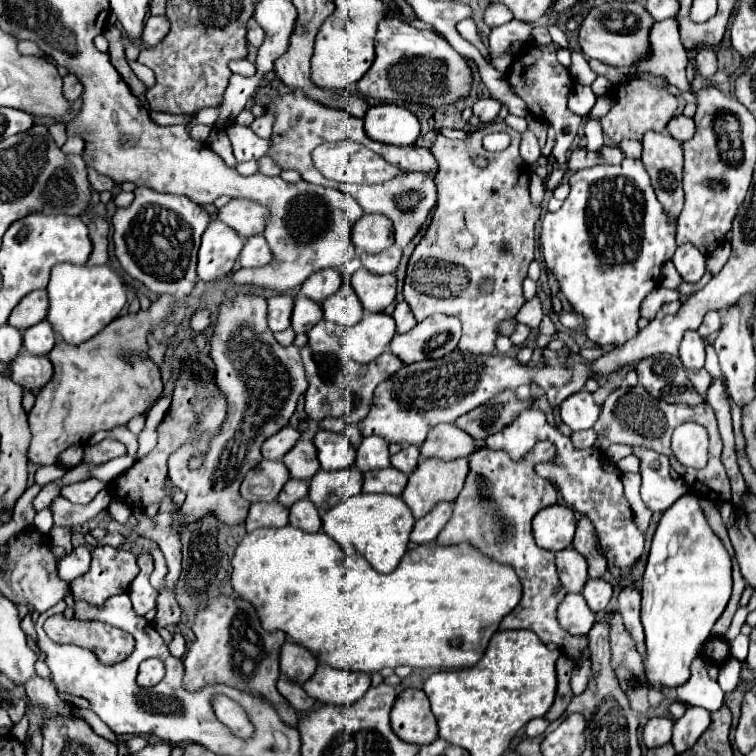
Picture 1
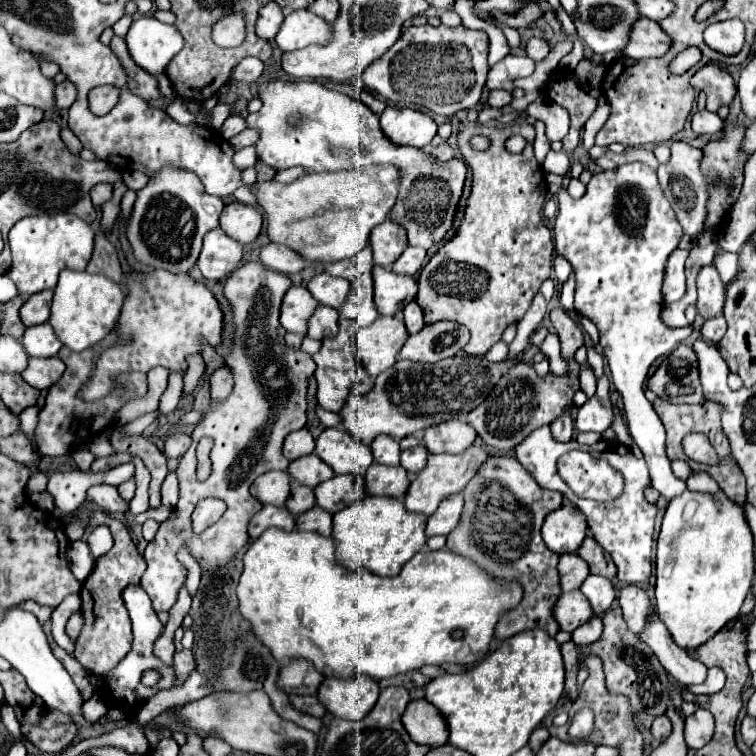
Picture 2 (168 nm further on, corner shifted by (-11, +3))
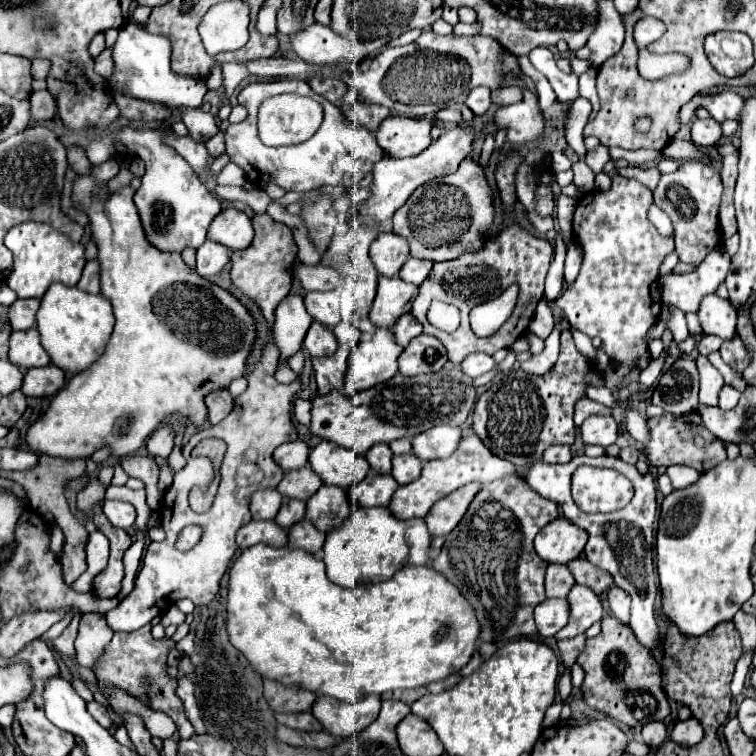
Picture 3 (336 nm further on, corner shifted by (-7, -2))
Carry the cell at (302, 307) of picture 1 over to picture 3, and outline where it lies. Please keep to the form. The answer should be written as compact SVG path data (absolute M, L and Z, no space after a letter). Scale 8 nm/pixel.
M314 321L308 329L308 333L306 333L304 347L312 357L324 357L324 355L332 355L336 351L338 343L336 343L336 337L334 337L332 329Z

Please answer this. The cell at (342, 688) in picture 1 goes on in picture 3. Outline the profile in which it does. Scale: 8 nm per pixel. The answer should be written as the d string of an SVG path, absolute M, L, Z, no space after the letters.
M368 693L358 703L346 703L322 695L314 701L312 713L334 737L352 737L352 733L360 733L378 717L380 697Z

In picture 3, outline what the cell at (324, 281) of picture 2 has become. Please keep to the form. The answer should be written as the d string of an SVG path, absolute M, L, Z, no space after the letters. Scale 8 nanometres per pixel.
M332 289L332 291L310 291L310 293L306 293L304 303L306 303L308 313L316 321L320 321L328 327L334 327L340 321L340 295L336 289Z

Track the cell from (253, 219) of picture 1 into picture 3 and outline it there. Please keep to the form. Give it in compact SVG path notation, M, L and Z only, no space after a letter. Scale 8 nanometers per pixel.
M234 207L222 209L208 229L208 239L226 245L232 251L246 249L252 243L252 237L252 219L244 211L238 211Z

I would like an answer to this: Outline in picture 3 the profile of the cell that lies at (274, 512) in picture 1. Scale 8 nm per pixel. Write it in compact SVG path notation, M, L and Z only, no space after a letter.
M250 521L248 525L240 527L236 543L240 549L248 549L256 543L284 547L288 543L288 533L276 525L276 521Z

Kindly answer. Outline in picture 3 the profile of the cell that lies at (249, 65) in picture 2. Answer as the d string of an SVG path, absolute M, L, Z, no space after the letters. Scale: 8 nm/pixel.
M224 63L222 65L222 79L224 79L224 89L227 97L230 97L234 91L236 91L236 87L242 83L242 81L246 81L248 79L248 69L246 69L246 65L240 65L240 63Z

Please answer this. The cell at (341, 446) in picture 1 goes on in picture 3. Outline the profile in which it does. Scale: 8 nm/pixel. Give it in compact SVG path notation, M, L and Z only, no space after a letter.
M328 439L320 441L310 451L310 465L326 485L340 485L346 491L362 481L370 469L362 455L356 455Z

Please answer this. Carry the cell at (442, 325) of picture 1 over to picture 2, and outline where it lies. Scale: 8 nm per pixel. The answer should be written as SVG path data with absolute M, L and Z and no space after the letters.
M436 322L412 334L402 346L400 356L404 360L432 364L456 356L468 340L470 334L464 326L456 322Z

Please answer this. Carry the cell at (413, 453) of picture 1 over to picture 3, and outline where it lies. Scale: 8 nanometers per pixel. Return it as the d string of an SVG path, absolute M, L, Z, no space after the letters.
M414 453L392 457L392 477L396 477L400 485L406 485L416 477L420 477L420 471L422 471L422 461L416 459Z

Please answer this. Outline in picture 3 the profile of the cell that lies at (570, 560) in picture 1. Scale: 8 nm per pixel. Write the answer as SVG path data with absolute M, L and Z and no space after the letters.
M550 563L546 569L546 597L566 597L576 581L566 565Z

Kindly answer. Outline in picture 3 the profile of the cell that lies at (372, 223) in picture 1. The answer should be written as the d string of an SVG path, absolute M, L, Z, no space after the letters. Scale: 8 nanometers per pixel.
M382 231L370 245L370 257L380 275L392 277L408 257L408 241L392 231Z

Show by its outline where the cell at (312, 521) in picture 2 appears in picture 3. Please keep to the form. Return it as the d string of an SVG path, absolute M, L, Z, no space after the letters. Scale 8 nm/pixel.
M302 519L288 529L288 545L304 549L308 553L320 553L320 549L324 547L324 539L326 535L318 531L308 519Z

